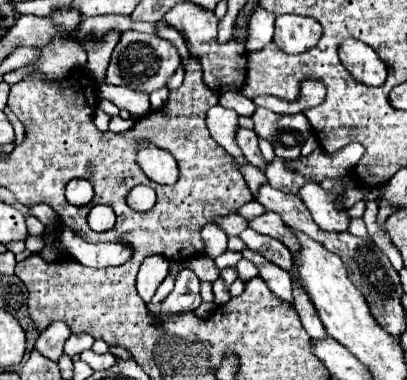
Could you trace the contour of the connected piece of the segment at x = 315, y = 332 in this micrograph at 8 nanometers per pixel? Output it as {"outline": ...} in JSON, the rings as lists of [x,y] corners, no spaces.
{"outline":[[[294,278],[294,308],[296,308],[296,312],[298,312],[300,320],[302,320],[302,326],[310,334],[310,338],[320,340],[320,338],[328,336],[328,332],[324,332],[324,324],[320,322],[308,294],[296,284],[296,278]]]}

